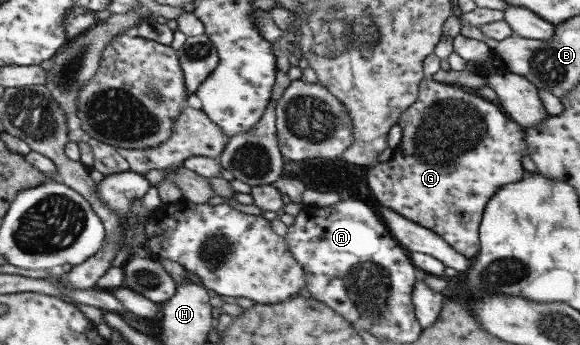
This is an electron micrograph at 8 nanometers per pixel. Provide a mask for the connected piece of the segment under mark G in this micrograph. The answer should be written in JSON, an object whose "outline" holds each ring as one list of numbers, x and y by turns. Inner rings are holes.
{"outline":[[423,78,418,82,415,102,398,116,396,125,402,130,402,137,401,140,399,140,399,144,393,148,392,155,388,160,367,168,367,184,369,184,369,188,371,188,371,194,377,198,378,205,389,208,391,212,403,216,403,218,409,220,409,222,413,222,413,224,417,224,417,226,429,230,439,238,442,238,449,246,452,246,455,252,471,260,472,257,479,252,478,227,486,202,491,199,491,196,495,195,495,191,499,187,515,182,524,175,525,170,522,168,520,160,521,157,524,154,528,154,528,152,524,141,523,127,509,120,495,102,483,99,476,91,461,88,460,86,446,85,433,81,432,78]]}

